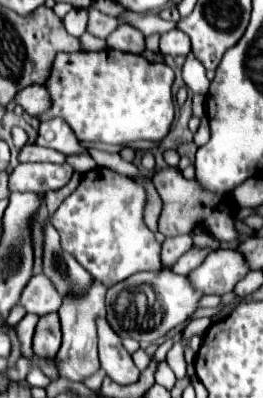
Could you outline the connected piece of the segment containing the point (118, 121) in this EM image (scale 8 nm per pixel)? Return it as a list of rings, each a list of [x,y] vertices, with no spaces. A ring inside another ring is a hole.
[[[110,48],[100,52],[58,52],[52,74],[44,84],[50,94],[50,108],[38,120],[62,118],[82,142],[104,142],[112,146],[134,140],[160,142],[174,120],[172,84],[174,70],[168,64],[148,62],[138,54]]]

